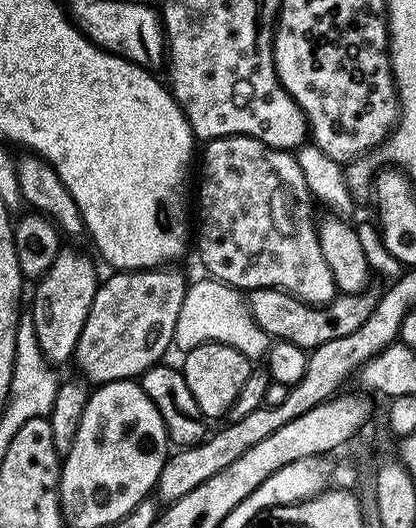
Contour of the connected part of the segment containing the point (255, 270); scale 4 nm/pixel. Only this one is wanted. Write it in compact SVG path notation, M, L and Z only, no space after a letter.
M219 136L216 140L209 140L203 145L204 157L199 157L198 160L198 172L200 168L200 229L195 229L194 232L194 248L200 251L200 260L204 263L204 272L207 273L209 277L215 280L220 280L224 284L228 284L232 288L237 288L239 290L253 290L256 288L277 288L278 291L288 292L292 296L296 296L297 299L308 306L327 306L332 300L335 300L338 295L338 289L336 283L334 282L334 274L330 274L330 266L326 266L326 257L322 254L322 242L320 241L320 233L318 231L318 220L317 217L312 217L312 203L314 203L314 197L312 195L312 190L310 187L310 180L304 177L304 168L295 160L293 153L291 151L285 150L283 148L271 148L269 144L263 144L258 138L253 136Z

